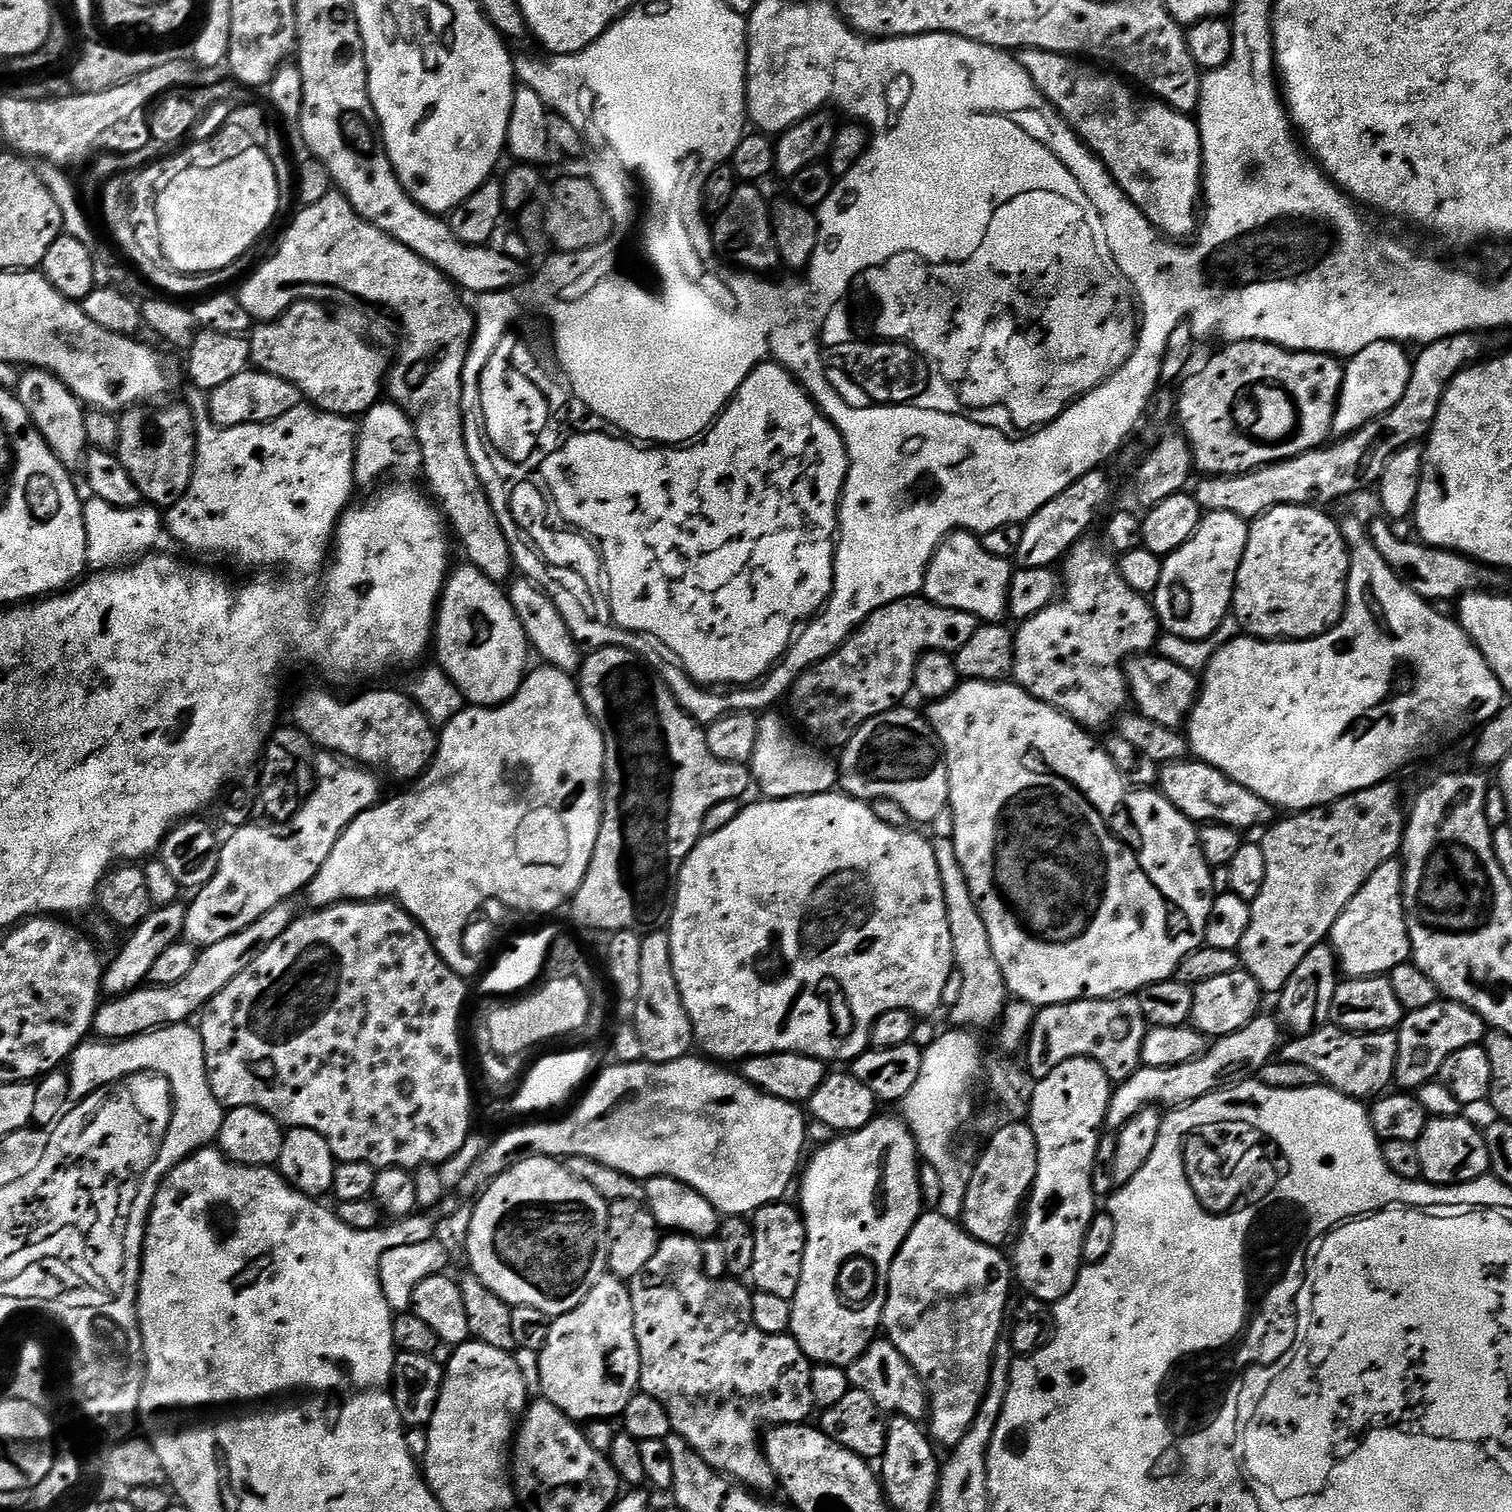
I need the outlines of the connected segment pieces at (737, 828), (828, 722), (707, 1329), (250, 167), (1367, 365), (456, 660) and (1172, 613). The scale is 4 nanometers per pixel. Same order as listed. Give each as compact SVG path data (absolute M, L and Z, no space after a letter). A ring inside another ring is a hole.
M833 790L833 791L830 791L830 792L823 792L823 793L822 793L822 794L814 794L814 795L813 795L813 796L795 796L795 797L794 797L794 798L786 798L786 799L785 799L785 800L769 800L769 799L767 799L767 798L760 798L760 801L758 801L758 802L757 802L757 804L747 804L747 803L745 803L745 804L744 804L744 805L743 805L743 807L741 807L741 810L740 810L740 812L739 812L739 814L738 814L738 815L737 815L737 816L736 816L736 817L735 817L735 818L734 818L734 822L729 822L729 824L727 824L727 825L726 825L726 826L722 826L722 830L718 830L718 831L717 831L717 832L710 832L710 833L707 833L707 834L705 834L705 835L703 835L703 836L701 836L701 837L700 837L700 841L698 841L698 842L697 842L697 843L696 843L696 845L695 845L695 846L694 846L694 850L693 850L693 851L692 851L692 852L691 852L691 854L689 854L689 855L688 855L688 856L687 856L687 858L686 858L686 859L685 859L685 860L684 860L684 865L683 865L683 866L682 866L682 870L681 870L681 871L680 871L680 877L679 877L679 878L678 878L678 882L677 882L677 883L676 883L676 904L675 904L675 905L674 905L674 906L673 906L673 908L672 908L672 918L671 918L671 920L669 920L669 921L668 921L668 923L667 923L667 925L666 925L666 931L667 931L667 934L668 934L668 937L669 937L669 938L670 938L670 958L671 958L671 959L672 959L672 961L673 961L673 962L674 962L674 978L678 978L678 990L679 990L679 991L680 991L680 993L681 993L681 994L682 994L682 1002L683 1002L683 1003L684 1003L684 1005L685 1005L685 1006L686 1006L686 1014L690 1014L690 1022L691 1022L691 1023L692 1023L692 1034L693 1034L693 1037L694 1037L694 1040L695 1040L695 1043L696 1043L696 1044L697 1044L697 1045L699 1045L699 1047L700 1047L700 1044L701 1044L701 1046L702 1046L702 1047L704 1047L704 1048L705 1048L705 1050L706 1050L706 1051L708 1051L708 1052L709 1052L709 1053L708 1053L708 1052L705 1052L705 1053L707 1053L707 1055L708 1055L708 1056L709 1056L709 1057L712 1057L712 1058L715 1058L715 1059L716 1059L716 1060L717 1060L717 1061L720 1061L720 1062L728 1062L728 1061L724 1061L724 1060L737 1060L737 1062L743 1062L743 1061L745 1061L745 1060L749 1060L749 1058L750 1058L750 1057L751 1057L751 1056L769 1056L769 1055L770 1055L770 1054L774 1054L774 1053L775 1053L775 1052L797 1052L797 1053L798 1053L798 1054L802 1054L802 1055L803 1055L803 1056L813 1056L813 1057L814 1057L814 1058L818 1058L818 1059L819 1059L819 1060L822 1060L822 1061L825 1061L825 1062L831 1062L831 1060L845 1060L845 1062L851 1062L851 1061L854 1061L854 1060L856 1060L856 1059L857 1059L857 1058L858 1058L858 1057L859 1057L859 1056L860 1056L860 1055L862 1055L862 1054L863 1054L863 1052L866 1052L866 1051L869 1051L869 1048L870 1048L870 1041L871 1041L871 1039L872 1039L872 1027L873 1027L873 1026L874 1026L874 1022L875 1022L875 1021L876 1021L876 1019L877 1019L877 1018L878 1018L878 1017L880 1017L880 1016L881 1016L881 1015L882 1015L882 1014L886 1014L886 1010L906 1010L906 1011L907 1011L907 1012L911 1012L911 1013L913 1013L913 1014L915 1014L915 1015L916 1015L916 1016L917 1016L917 1017L920 1017L920 1018L928 1018L928 1017L931 1017L931 1016L932 1016L932 1014L931 1014L931 1012L932 1012L932 1011L934 1011L934 1010L935 1010L935 1008L936 1008L936 1007L938 1007L938 1006L939 1006L939 1004L940 1004L940 1003L942 1003L942 1002L943 1002L943 1000L944 1000L944 991L946 991L946 990L947 990L947 988L948 988L948 979L950 979L950 978L951 978L951 976L952 976L952 979L953 979L953 976L954 976L954 965L955 965L955 962L956 962L956 955L955 955L955 954L954 954L954 942L953 942L953 941L952 941L952 935L951 935L951 934L950 934L950 922L949 922L949 921L948 921L948 911L947 911L947 910L946 910L946 902L945 902L945 901L944 901L944 891L943 891L943 890L942 890L942 878L941 878L941 877L940 877L940 871L939 871L939 870L938 870L938 862L937 862L937 861L936 861L936 859L935 859L935 858L934 858L934 850L933 850L933 849L932 849L932 845L933 845L933 841L932 841L932 840L931 840L931 839L929 839L929 837L928 837L928 836L927 836L927 838L928 838L928 840L927 840L927 838L926 838L926 837L924 837L924 836L919 836L919 834L918 834L918 833L916 833L916 832L910 832L910 831L911 831L911 830L901 830L901 829L899 829L899 828L895 828L895 827L894 827L894 826L890 826L890 825L887 825L887 824L886 824L886 822L882 822L882 821L881 821L881 819L879 819L879 818L878 818L878 817L877 817L877 815L876 815L876 814L874 814L874 810L873 810L873 809L872 809L872 806L871 806L871 803L868 803L868 802L865 802L865 801L863 801L863 800L855 800L855 798L853 798L853 796L849 796L849 795L847 795L847 794L845 794L845 793L844 793L844 792L843 792L843 791L840 791L840 790Z
M927 598L899 600L890 606L880 608L872 613L870 619L865 620L853 631L848 641L834 655L813 664L808 671L796 679L790 693L792 712L800 719L801 726L806 731L813 732L818 739L825 740L828 744L837 744L837 746L846 745L870 718L897 707L903 701L900 699L907 692L913 691L914 670L921 656L925 656L927 652L955 654L959 648L966 646L966 642L970 642L977 627L976 617L962 610L950 610L932 604Z
M668 1234L661 1239L654 1258L650 1258L650 1262L646 1262L646 1270L642 1270L639 1276L635 1276L630 1282L632 1301L634 1302L634 1330L640 1351L640 1392L662 1402L662 1406L672 1423L673 1433L683 1438L717 1472L723 1472L725 1476L735 1480L737 1484L742 1484L757 1494L768 1494L764 1492L770 1491L772 1487L775 1489L778 1481L767 1456L764 1455L762 1433L773 1426L804 1424L811 1421L808 1419L811 1418L812 1412L814 1413L812 1391L810 1390L814 1365L791 1334L771 1336L758 1330L752 1317L752 1292L749 1289L744 1289L740 1284L743 1283L736 1278L712 1280L708 1277L702 1266L702 1250L700 1249L700 1240L697 1237Z
M267 151L248 152L224 168L212 168L212 172L184 172L160 200L160 224L164 224L164 248L176 264L176 272L185 274L205 274L220 272L240 260L256 240L264 236L264 231L276 220L276 212L281 211L278 178L274 174L274 162L270 162Z
M1390 340L1374 342L1343 365L1344 381L1332 419L1332 432L1337 437L1343 438L1351 432L1357 432L1362 426L1394 410L1394 406L1402 402L1402 394L1406 394L1406 386L1412 373L1412 360L1403 350L1405 351L1399 343Z
M461 563L461 568L456 567L451 571L448 579L444 584L444 593L440 595L440 607L436 614L436 627L434 629L434 653L440 661L439 667L442 668L446 675L453 680L461 690L465 701L472 706L495 706L497 704L505 704L507 700L515 696L516 691L523 684L526 673L529 671L530 663L528 664L528 656L530 657L530 645L522 622L518 618L518 614L514 610L514 606L508 601L508 593L499 584L495 584L490 578L486 578L486 574L482 574L476 567L470 563Z
M1210 512L1201 519L1198 530L1181 546L1168 556L1163 557L1162 576L1151 597L1156 617L1160 620L1161 629L1169 636L1183 640L1207 640L1217 635L1224 615L1229 615L1232 608L1232 592L1236 588L1236 572L1240 569L1242 558L1246 554L1249 521L1238 514Z

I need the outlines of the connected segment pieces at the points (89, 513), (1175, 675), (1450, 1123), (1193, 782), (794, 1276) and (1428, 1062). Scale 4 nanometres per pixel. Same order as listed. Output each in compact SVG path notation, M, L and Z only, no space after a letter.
M93 496L89 497L83 505L87 560L93 571L109 571L121 567L127 562L141 559L163 549L160 547L168 542L163 513L153 505L141 504L134 508L118 508Z
M1152 654L1133 656L1124 665L1124 677L1128 680L1134 708L1136 704L1135 711L1167 728L1179 729L1187 721L1200 694L1201 681L1193 669L1183 668L1173 660L1157 658Z
M1463 1115L1454 1118L1429 1119L1422 1138L1416 1141L1416 1149L1422 1162L1422 1177L1430 1184L1465 1184L1489 1175L1492 1167L1488 1142L1483 1131L1480 1132L1464 1120Z
M1195 758L1160 765L1158 791L1178 811L1186 814L1189 820L1200 824L1225 824L1237 830L1245 830L1244 828L1252 828L1255 824L1267 825L1274 816L1272 805L1258 798L1258 794L1246 790L1246 786L1238 786L1238 782L1226 778L1226 774Z
M777 1202L774 1204L767 1204L762 1206L758 1211L754 1213L754 1266L750 1273L750 1280L756 1283L755 1287L761 1292L766 1294L775 1294L778 1298L786 1298L792 1300L794 1294L798 1290L798 1282L802 1278L802 1258L804 1257L804 1247L806 1246L806 1234L804 1233L804 1218L799 1207L788 1205L788 1202Z
M1444 998L1426 1006L1426 1010L1407 1013L1396 1037L1398 1058L1394 1077L1395 1087L1400 1090L1415 1090L1437 1079L1442 1070L1442 1062L1446 1062L1450 1054L1466 1046L1480 1044L1485 1035L1484 1019L1477 1012L1469 1010L1465 1004L1457 1004L1455 1000Z

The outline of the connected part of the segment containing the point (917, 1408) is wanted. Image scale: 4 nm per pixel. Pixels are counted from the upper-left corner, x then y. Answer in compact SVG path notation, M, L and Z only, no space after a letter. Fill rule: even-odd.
M887 1338L873 1340L867 1352L861 1354L847 1369L848 1383L853 1388L860 1388L879 1406L881 1412L892 1416L905 1416L920 1422L929 1415L930 1397L924 1391L920 1375L913 1370L910 1362Z

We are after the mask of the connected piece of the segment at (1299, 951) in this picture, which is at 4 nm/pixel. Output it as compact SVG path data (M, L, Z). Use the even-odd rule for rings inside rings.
M1396 782L1375 784L1366 790L1358 790L1333 804L1289 815L1289 820L1277 819L1267 829L1269 832L1264 840L1259 841L1262 854L1266 854L1266 882L1262 882L1258 898L1251 901L1250 926L1246 926L1246 938L1242 938L1238 955L1243 971L1249 972L1254 982L1258 982L1261 993L1279 994L1284 989L1290 974L1298 970L1298 962L1302 962L1302 958L1306 958L1314 946L1329 939L1334 922L1338 922L1350 898L1362 890L1370 874L1374 874L1378 866L1389 863L1395 857L1392 856L1395 852L1397 855L1401 851L1406 808L1400 805L1399 786L1392 783Z

